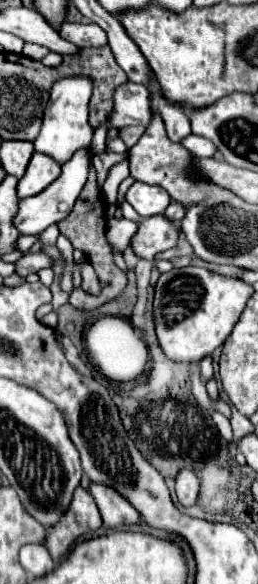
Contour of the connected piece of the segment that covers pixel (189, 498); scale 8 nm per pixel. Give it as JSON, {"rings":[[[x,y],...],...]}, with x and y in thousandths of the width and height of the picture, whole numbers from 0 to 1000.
{"rings":[[[705,803],[682,813],[682,848],[690,848],[690,858],[705,865],[721,865],[721,868],[760,861],[760,851],[767,851],[767,817],[736,803]]]}

